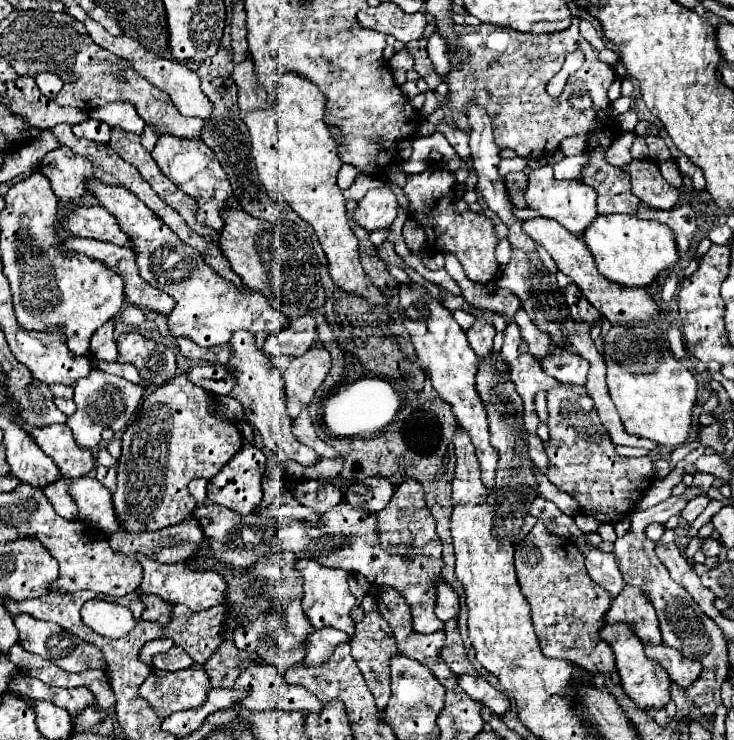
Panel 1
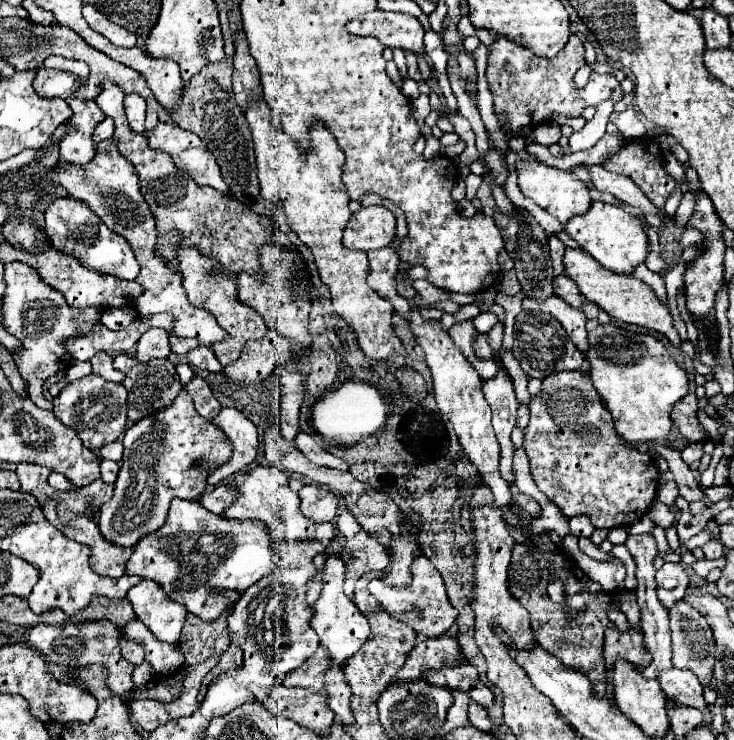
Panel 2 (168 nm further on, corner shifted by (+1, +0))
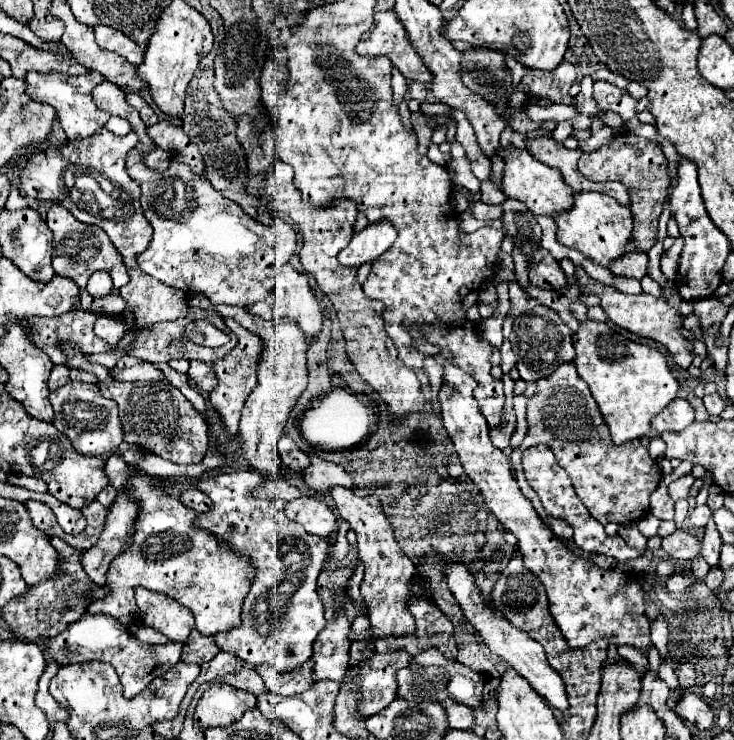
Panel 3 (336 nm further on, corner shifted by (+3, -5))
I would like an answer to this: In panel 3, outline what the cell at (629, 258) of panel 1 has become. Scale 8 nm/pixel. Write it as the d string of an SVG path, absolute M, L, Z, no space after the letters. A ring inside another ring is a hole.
M577 192L571 210L555 214L553 220L557 224L559 244L583 252L585 256L589 256L605 268L615 258L625 254L633 230L633 218L629 214L629 208L619 204L615 198L603 196L601 192Z

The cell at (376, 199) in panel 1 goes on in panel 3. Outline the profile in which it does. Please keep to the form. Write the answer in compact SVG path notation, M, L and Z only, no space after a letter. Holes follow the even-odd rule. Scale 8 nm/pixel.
M375 222L369 224L365 230L357 232L349 246L341 250L339 262L349 268L359 268L363 264L373 262L383 252L391 248L397 238L397 230L393 230L391 222Z

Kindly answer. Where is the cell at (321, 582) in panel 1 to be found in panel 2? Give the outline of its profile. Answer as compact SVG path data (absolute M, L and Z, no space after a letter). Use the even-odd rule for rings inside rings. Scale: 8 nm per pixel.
M331 555L325 561L323 581L321 581L321 595L313 603L311 627L317 631L321 645L327 647L333 663L343 663L345 659L349 659L355 651L359 651L363 641L367 641L367 637L369 637L369 623L367 623L365 615L343 593L343 561L339 557Z

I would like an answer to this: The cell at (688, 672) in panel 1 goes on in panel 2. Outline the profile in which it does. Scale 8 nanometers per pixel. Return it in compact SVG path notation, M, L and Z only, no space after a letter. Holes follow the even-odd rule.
M671 667L661 671L657 681L661 683L661 689L667 693L667 697L673 697L675 701L689 707L697 707L697 709L707 707L703 699L703 685L699 683L693 671Z

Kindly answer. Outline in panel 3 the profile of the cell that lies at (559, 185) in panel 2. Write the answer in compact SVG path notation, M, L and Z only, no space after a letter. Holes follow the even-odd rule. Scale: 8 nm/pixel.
M499 146L497 156L501 156L505 162L503 178L501 178L501 192L509 198L523 202L535 216L553 216L573 206L573 190L569 190L569 186L561 182L561 174L557 174L557 170L539 162L527 148Z

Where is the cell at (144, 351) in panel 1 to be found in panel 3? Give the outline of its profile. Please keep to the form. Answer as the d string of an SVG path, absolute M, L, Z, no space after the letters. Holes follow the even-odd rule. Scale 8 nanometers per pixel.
M65 342L63 348L67 354L65 366L95 374L99 380L101 394L117 402L119 418L123 424L123 440L127 444L143 450L153 450L153 454L175 464L197 464L203 460L209 440L207 424L177 388L173 388L169 382L113 382L113 378L109 378L109 370L101 364L91 362L85 352L77 350L77 346Z

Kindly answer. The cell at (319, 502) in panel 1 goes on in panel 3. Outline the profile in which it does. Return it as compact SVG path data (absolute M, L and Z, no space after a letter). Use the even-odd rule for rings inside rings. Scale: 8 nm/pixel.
M301 496L285 506L287 516L293 522L299 522L309 534L329 538L337 532L337 518L333 510L315 496Z

